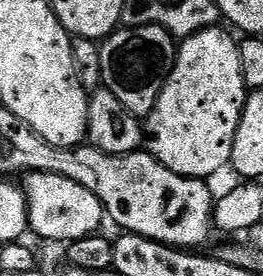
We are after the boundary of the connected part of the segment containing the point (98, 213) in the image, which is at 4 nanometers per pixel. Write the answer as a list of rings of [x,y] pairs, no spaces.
[[[28,173],[22,178],[21,188],[27,196],[27,223],[30,232],[44,237],[47,241],[70,243],[80,241],[100,232],[105,222],[103,204],[81,183],[65,179],[65,175],[52,173]]]

